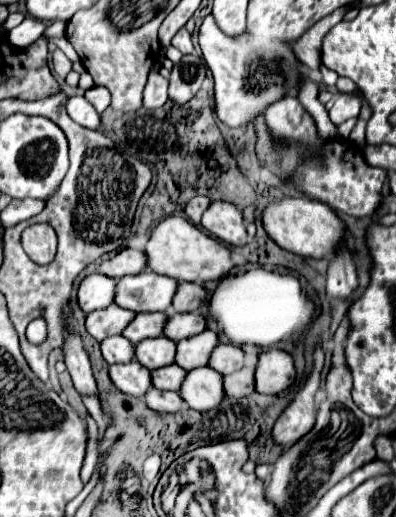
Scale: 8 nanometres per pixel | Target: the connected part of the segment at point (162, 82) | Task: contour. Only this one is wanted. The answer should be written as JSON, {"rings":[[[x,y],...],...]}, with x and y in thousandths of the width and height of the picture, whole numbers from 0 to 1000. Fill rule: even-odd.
{"rings":[[[381,139],[366,178],[361,178],[361,205],[366,209],[402,209],[422,197],[422,155],[402,139]]]}

